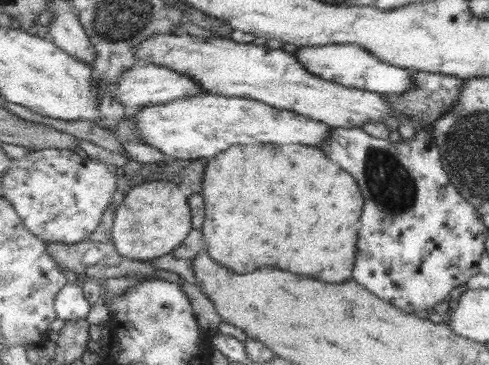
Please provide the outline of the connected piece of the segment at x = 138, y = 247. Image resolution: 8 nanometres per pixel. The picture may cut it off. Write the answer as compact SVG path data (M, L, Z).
M148 181L129 190L118 208L113 227L115 248L133 260L150 261L172 254L193 230L193 212L189 199L174 181Z

